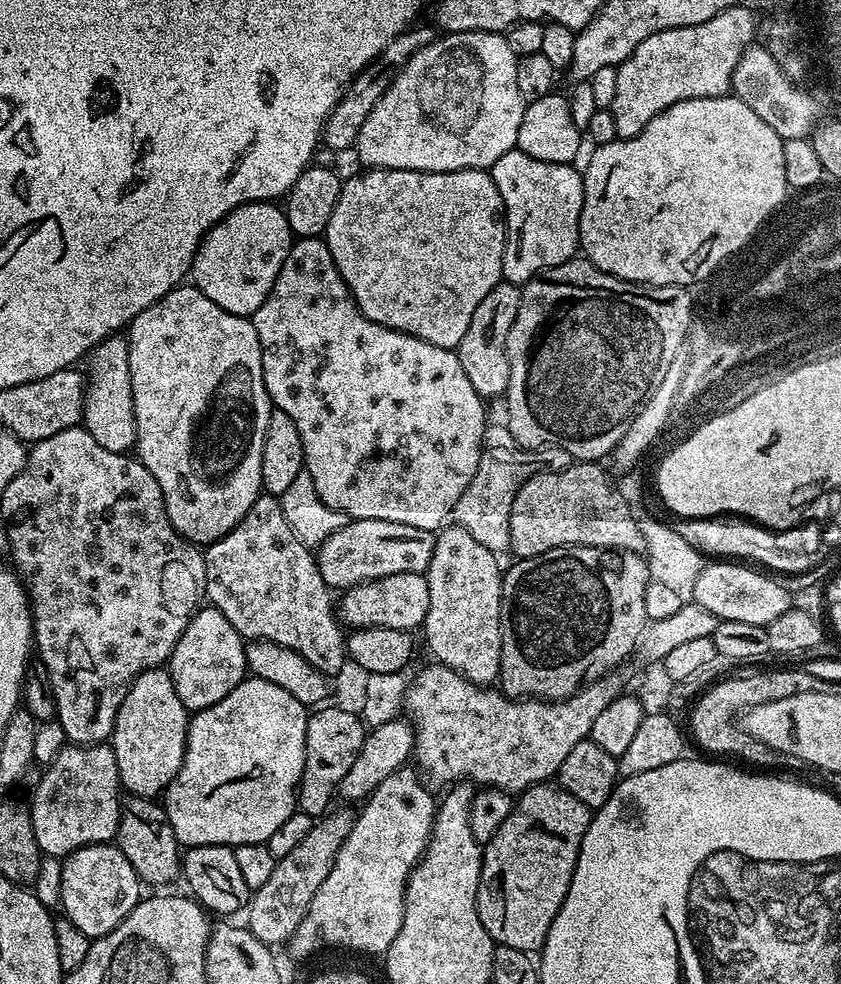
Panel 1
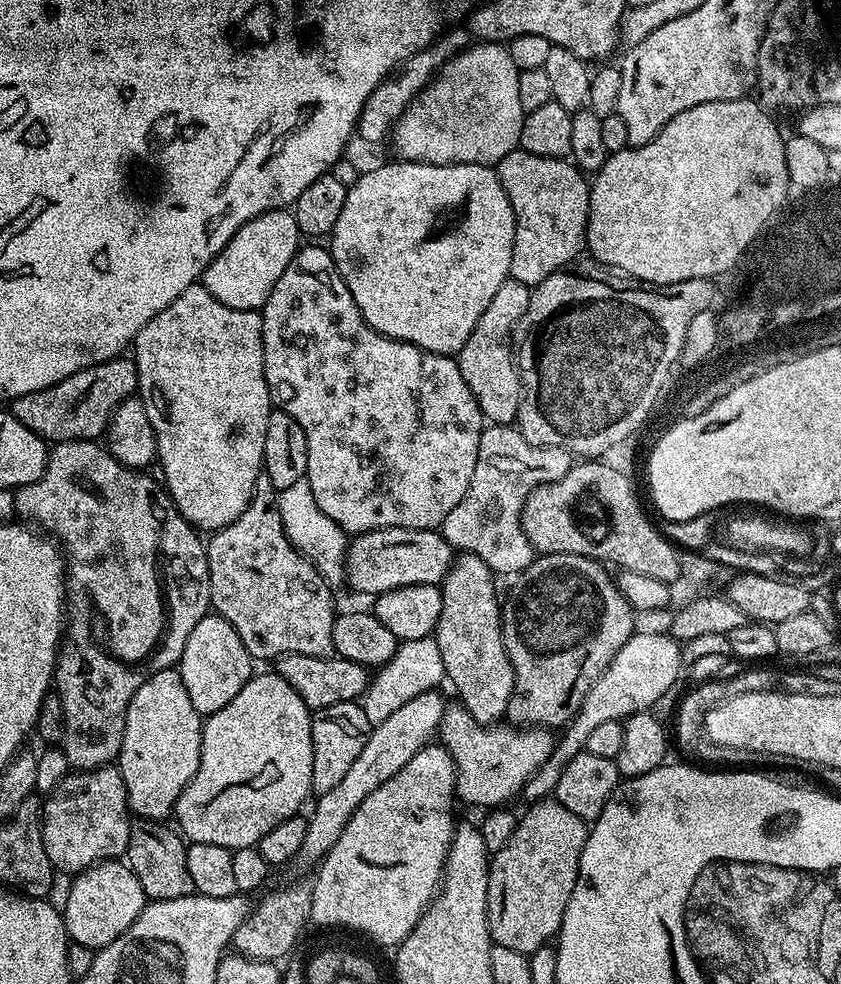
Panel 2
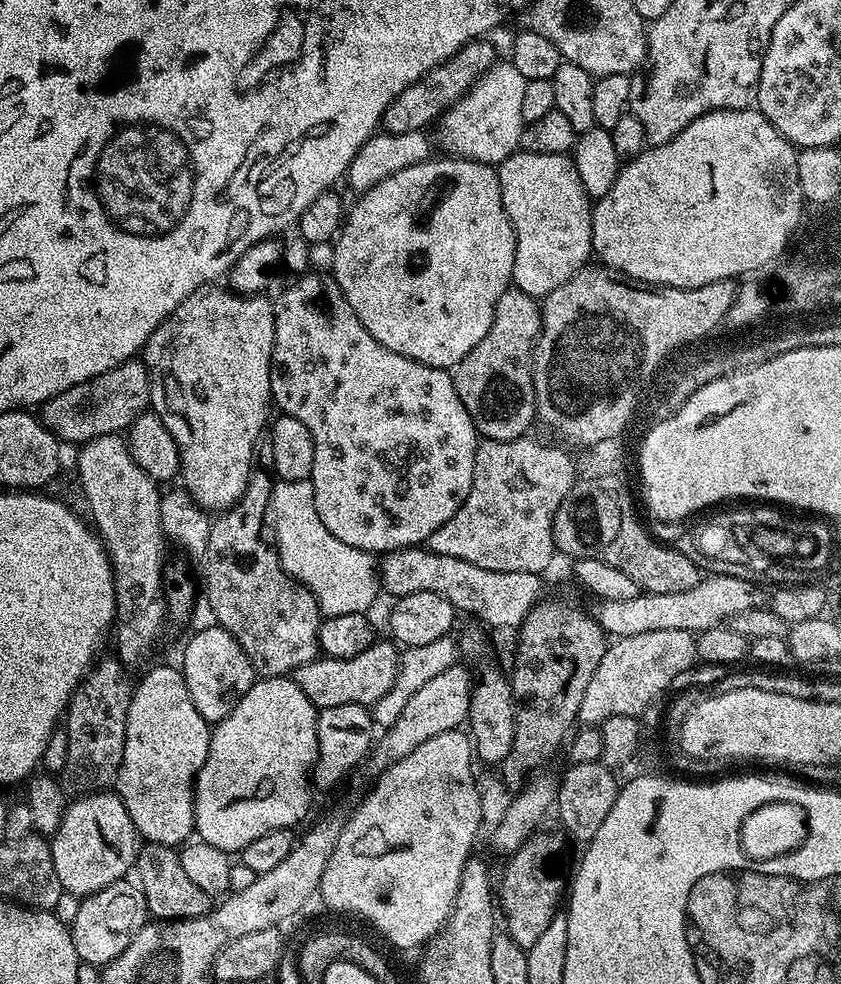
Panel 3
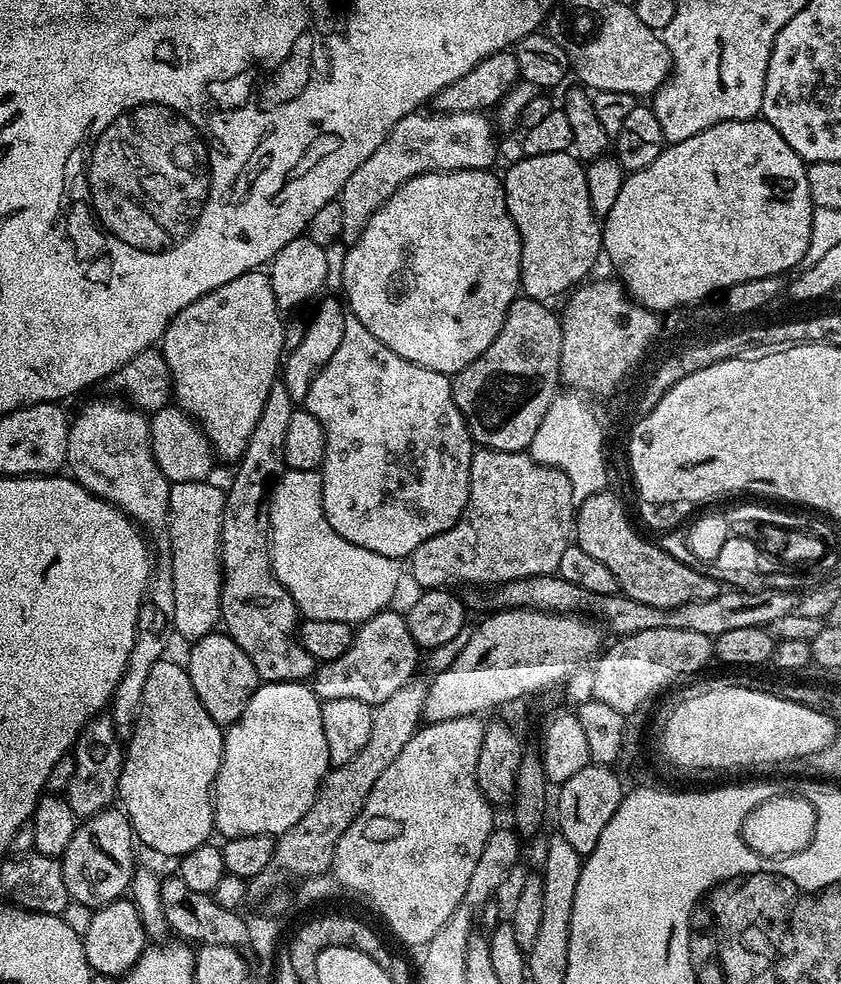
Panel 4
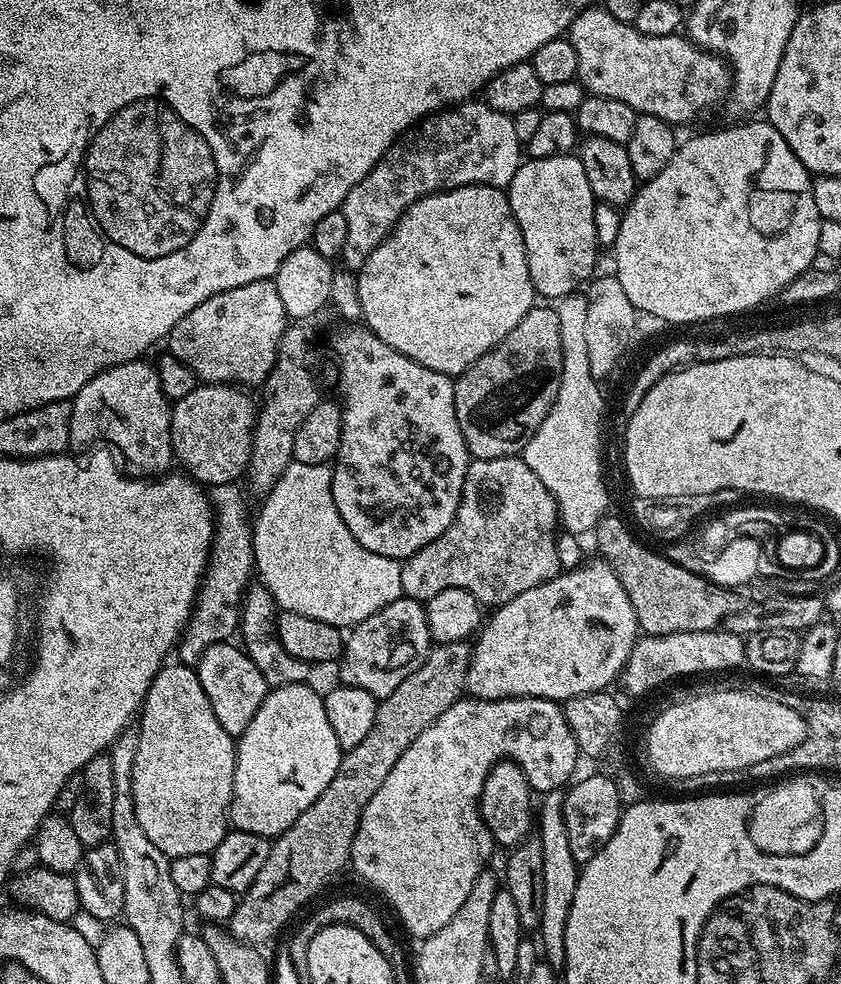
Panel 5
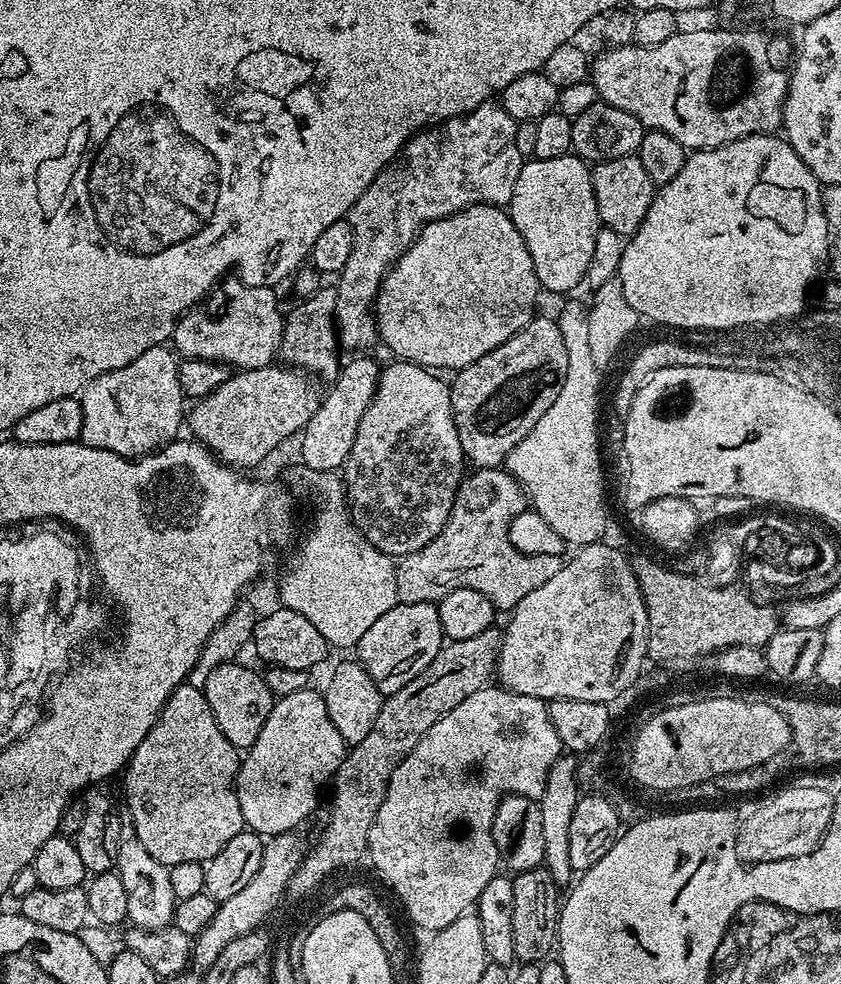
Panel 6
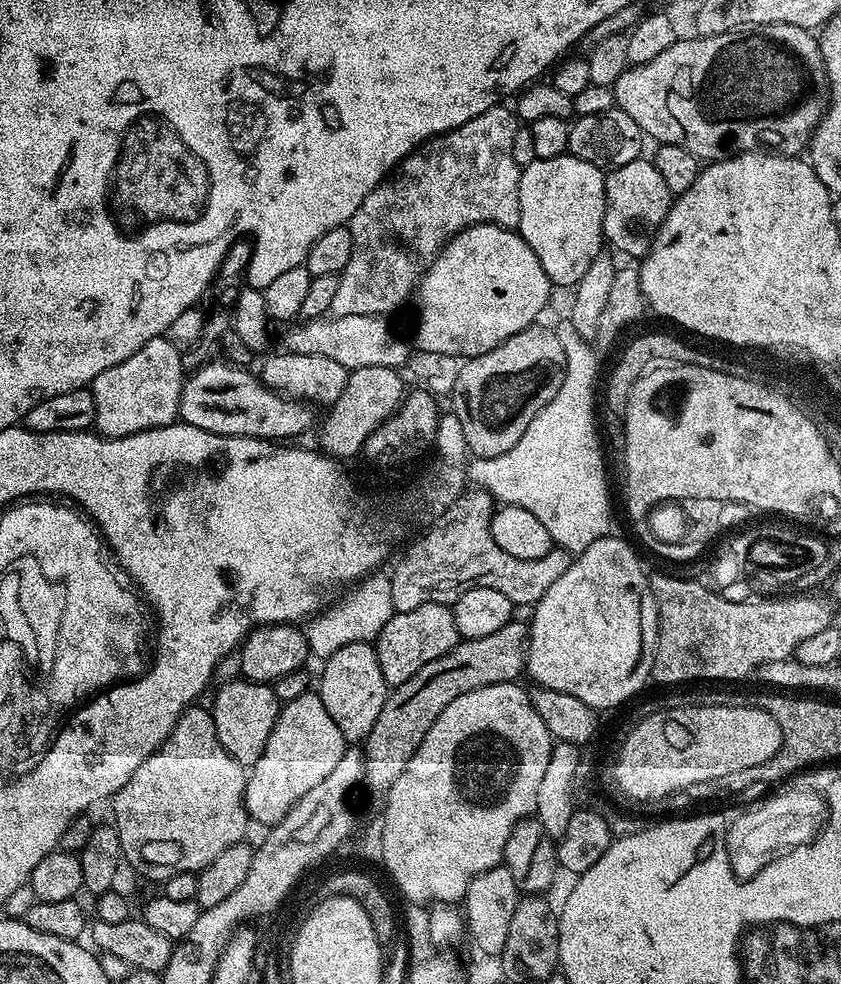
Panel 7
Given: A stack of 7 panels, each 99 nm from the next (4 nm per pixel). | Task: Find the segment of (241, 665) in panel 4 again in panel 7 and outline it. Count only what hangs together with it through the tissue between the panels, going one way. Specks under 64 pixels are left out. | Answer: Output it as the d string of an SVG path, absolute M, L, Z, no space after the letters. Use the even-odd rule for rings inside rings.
M235 679L226 681L217 690L216 697L210 703L210 711L218 742L222 742L222 746L241 766L250 766L262 754L266 738L270 738L270 730L274 730L274 722L278 718L282 702L276 696L276 689L271 683Z

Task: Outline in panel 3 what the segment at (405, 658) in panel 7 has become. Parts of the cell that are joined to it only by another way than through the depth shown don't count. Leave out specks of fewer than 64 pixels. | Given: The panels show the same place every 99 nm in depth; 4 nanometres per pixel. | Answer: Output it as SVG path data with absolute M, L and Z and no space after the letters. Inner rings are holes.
M377 639L366 650L362 650L362 654L354 654L354 658L317 658L306 662L306 666L295 668L290 673L290 678L318 710L347 704L373 706L394 686L400 668L401 653L401 649L391 639Z

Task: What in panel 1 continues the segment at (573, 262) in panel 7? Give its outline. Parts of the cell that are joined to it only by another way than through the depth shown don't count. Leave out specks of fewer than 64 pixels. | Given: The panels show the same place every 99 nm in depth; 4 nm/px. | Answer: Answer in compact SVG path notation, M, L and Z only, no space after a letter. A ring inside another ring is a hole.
M513 150L502 154L490 169L494 186L504 199L506 235L502 254L503 279L523 286L547 268L573 259L580 248L580 219L584 201L584 177L579 167L530 158Z

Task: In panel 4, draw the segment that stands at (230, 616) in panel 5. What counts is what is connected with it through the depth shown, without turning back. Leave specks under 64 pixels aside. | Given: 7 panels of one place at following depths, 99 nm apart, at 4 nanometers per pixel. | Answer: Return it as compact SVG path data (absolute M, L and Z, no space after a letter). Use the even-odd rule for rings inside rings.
M207 480L178 482L169 485L168 555L172 559L172 585L174 586L173 629L180 636L195 642L213 631L221 621L220 536L226 494L222 488Z

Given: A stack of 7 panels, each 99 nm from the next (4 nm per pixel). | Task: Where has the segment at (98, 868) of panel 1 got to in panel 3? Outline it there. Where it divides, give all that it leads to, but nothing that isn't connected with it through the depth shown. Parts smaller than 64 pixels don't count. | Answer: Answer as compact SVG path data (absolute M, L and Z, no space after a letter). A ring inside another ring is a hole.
M128 878L119 880L81 899L78 918L74 918L70 931L74 950L83 963L103 966L118 958L118 954L122 954L122 950L130 946L134 933L149 923L144 892L130 881Z

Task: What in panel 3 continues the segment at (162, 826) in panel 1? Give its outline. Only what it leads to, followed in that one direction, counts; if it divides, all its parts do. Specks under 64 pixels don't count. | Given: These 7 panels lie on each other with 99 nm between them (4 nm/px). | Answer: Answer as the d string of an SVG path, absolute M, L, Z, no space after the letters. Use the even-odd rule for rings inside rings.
M145 843L137 851L134 872L140 875L138 887L144 892L149 917L156 920L189 920L205 916L214 907L213 897L200 889L188 877L186 870L182 870L179 851L171 844Z

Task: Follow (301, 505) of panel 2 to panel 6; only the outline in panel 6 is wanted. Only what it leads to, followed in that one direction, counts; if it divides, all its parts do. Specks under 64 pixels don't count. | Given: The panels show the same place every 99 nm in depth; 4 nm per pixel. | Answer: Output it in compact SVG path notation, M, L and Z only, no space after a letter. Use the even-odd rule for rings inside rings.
M296 466L292 476L300 480L302 487L312 491L312 504L316 509L312 512L312 529L301 540L295 556L289 558L288 569L280 580L279 603L303 614L333 649L351 649L360 641L362 634L366 634L366 630L370 630L370 626L374 626L374 622L378 622L378 618L386 614L386 610L397 604L397 561L374 547L352 523L344 494L344 482L336 472L315 472Z

